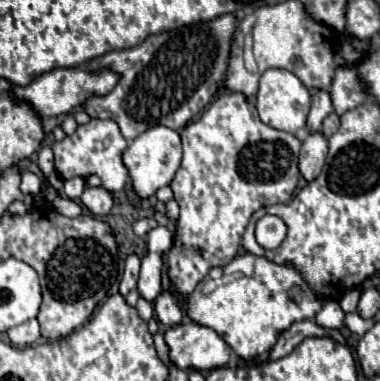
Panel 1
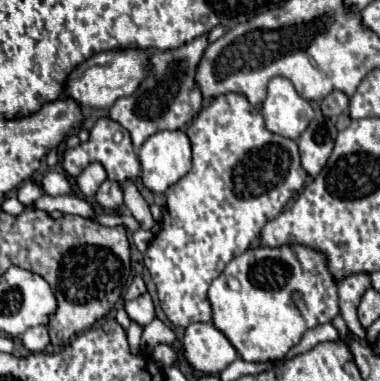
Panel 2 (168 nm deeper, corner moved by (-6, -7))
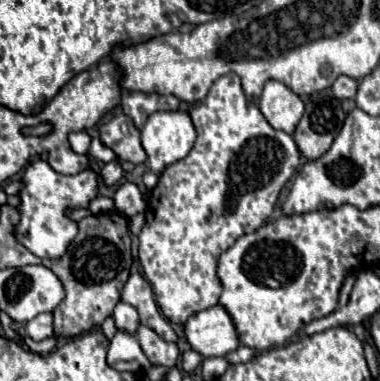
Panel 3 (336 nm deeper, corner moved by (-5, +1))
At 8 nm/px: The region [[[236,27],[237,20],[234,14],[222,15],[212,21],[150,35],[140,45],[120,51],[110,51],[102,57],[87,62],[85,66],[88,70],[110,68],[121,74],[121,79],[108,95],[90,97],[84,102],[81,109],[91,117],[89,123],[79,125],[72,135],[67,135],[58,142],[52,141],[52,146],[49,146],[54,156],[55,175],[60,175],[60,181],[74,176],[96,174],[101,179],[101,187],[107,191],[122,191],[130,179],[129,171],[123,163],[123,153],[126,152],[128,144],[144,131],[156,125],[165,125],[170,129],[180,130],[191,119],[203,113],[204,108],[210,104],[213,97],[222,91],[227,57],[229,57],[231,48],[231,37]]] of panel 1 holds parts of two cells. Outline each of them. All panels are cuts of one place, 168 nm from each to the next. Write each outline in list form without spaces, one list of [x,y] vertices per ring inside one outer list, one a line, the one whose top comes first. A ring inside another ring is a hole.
[[[234,14],[222,15],[212,21],[150,35],[140,45],[120,51],[110,51],[102,57],[87,62],[85,66],[88,70],[110,68],[121,74],[121,79],[108,95],[87,99],[81,108],[82,111],[88,113],[91,118],[115,121],[127,144],[156,125],[165,125],[170,129],[180,130],[191,119],[203,113],[204,108],[210,104],[213,97],[222,91],[227,57],[229,57],[231,48],[231,37],[236,27],[237,20]]]
[[[91,118],[89,123],[79,125],[72,135],[67,135],[58,142],[52,141],[51,144],[49,149],[54,156],[55,175],[60,175],[60,181],[74,176],[96,174],[101,179],[101,187],[110,192],[119,192],[130,179],[129,171],[123,163],[123,153],[128,144],[115,121]]]

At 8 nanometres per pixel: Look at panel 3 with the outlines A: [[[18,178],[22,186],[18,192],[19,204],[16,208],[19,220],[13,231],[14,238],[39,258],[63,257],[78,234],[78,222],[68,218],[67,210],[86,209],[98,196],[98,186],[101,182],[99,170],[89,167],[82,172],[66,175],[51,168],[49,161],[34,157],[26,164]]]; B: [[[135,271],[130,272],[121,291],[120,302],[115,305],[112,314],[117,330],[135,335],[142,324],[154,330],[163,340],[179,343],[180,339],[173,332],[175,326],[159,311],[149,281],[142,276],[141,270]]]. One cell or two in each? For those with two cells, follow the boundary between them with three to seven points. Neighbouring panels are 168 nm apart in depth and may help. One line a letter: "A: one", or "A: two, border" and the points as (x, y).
A: one
B: two, border (120, 301), (128, 303), (136, 311), (140, 323)

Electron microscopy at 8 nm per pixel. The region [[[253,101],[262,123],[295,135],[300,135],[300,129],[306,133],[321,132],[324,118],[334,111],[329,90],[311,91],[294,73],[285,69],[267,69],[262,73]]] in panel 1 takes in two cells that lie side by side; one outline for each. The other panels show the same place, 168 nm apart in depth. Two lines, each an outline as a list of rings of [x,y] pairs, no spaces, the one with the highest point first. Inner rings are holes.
[[[267,69],[260,76],[259,89],[253,101],[262,123],[279,131],[300,135],[300,129],[301,132],[305,131],[311,107],[311,94],[311,89],[306,88],[294,73],[285,69]]]
[[[314,90],[311,94],[311,107],[306,120],[306,133],[321,132],[322,123],[334,111],[329,90]]]

